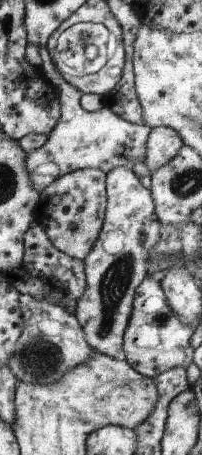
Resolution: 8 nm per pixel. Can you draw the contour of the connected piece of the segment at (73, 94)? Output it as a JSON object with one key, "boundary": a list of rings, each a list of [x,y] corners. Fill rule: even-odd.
{"boundary":[[[41,48],[38,52],[41,58],[40,67],[48,82],[58,87],[62,115],[47,141],[38,150],[26,155],[26,170],[30,174],[32,186],[40,193],[62,175],[77,170],[95,168],[107,175],[119,166],[132,170],[139,161],[145,163],[146,143],[152,127],[147,123],[142,126],[132,124],[106,107],[96,112],[85,111],[80,104],[83,93],[65,78],[48,49]]]}

